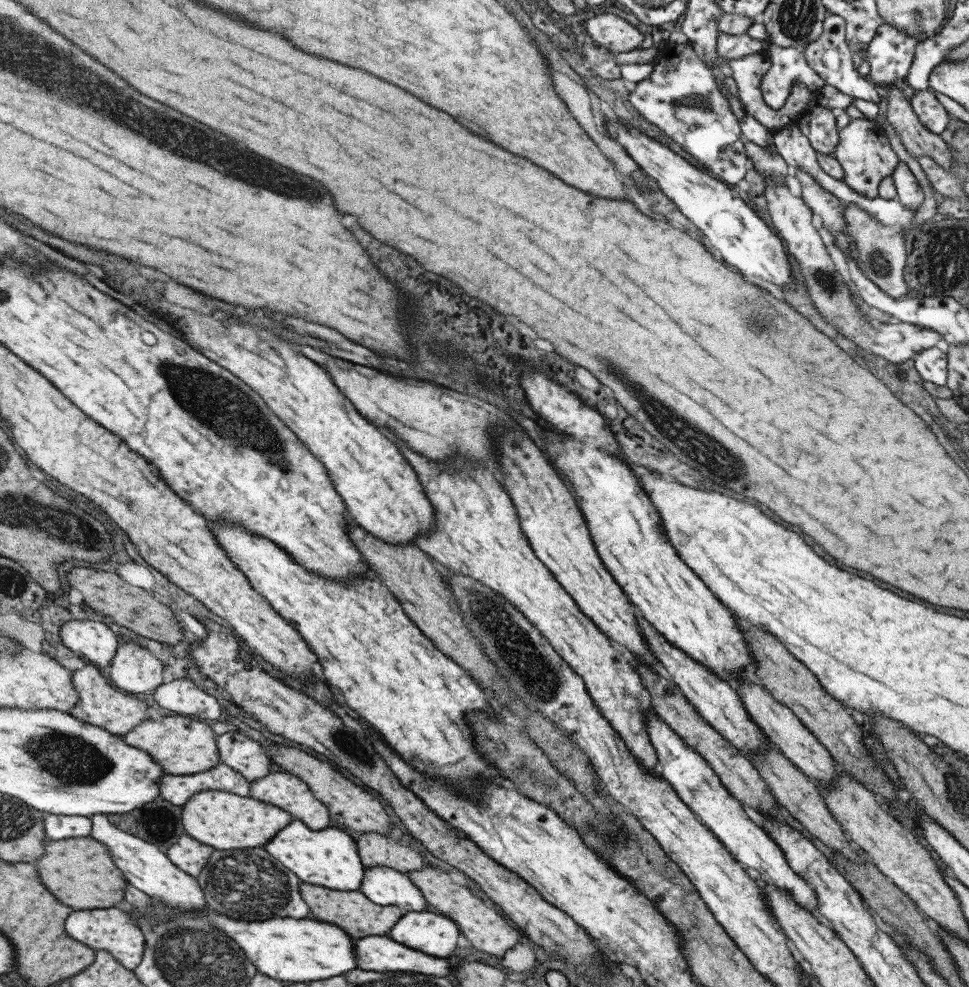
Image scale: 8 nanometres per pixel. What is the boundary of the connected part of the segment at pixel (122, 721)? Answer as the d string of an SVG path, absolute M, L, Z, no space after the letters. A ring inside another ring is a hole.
M86 661L82 669L74 671L73 680L76 684L76 689L80 692L81 700L80 704L74 708L72 715L79 720L95 724L107 732L123 736L131 731L133 727L136 727L137 724L141 723L142 720L148 718L145 701L131 698L131 694L113 690L107 684L107 680L101 676L99 666Z

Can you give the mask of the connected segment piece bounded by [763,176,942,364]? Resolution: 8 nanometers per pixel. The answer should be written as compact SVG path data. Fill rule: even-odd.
M763 176L765 188L766 218L769 226L775 231L787 255L795 260L799 266L799 276L803 280L803 286L815 307L815 310L829 322L839 334L855 342L859 348L865 352L871 352L873 356L879 356L887 362L899 364L906 360L911 360L917 356L918 352L926 348L934 347L938 340L942 339L940 334L927 328L915 326L901 321L889 322L889 324L869 324L869 318L857 311L855 303L850 297L847 282L843 280L841 274L835 270L833 262L819 237L819 231L811 225L810 208L802 201L801 197L795 197L789 193L789 189L783 184L773 184L768 176Z

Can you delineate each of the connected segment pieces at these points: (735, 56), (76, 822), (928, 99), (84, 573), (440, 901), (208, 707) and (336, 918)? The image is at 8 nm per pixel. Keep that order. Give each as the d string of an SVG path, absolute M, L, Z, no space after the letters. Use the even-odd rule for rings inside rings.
M719 32L715 41L715 53L720 59L739 60L748 54L765 52L768 46L767 41L753 40L745 34L729 35Z
M46 814L46 822L53 840L87 838L93 830L92 817Z
M930 89L908 92L908 101L917 120L929 132L939 135L940 132L947 131L945 125L948 121L948 115Z
M74 567L67 573L67 580L80 591L85 603L100 616L109 616L111 621L139 636L156 640L165 645L174 645L181 640L181 629L165 601L142 588L131 586L115 573L89 567Z
M423 867L421 870L407 872L407 876L409 880L412 880L414 886L417 886L419 892L425 896L429 906L433 906L439 914L449 916L457 924L459 932L471 942L471 946L476 951L501 958L505 955L507 949L511 949L511 947L519 943L521 932L518 929L511 928L507 924L507 920L491 910L491 908L485 907L485 904L475 897L470 889L463 886L463 883L452 878L446 872L440 873L433 868Z
M174 678L160 684L152 695L161 708L178 715L204 721L217 721L224 717L223 698L186 678Z
M301 884L299 886L301 898L305 900L305 904L309 906L311 914L319 920L337 924L343 932L347 932L353 938L361 938L361 936L381 936L387 934L389 928L406 913L400 908L385 908L385 906L377 906L373 902L369 902L365 896L361 896L361 892L335 892L329 888L317 888L311 884Z

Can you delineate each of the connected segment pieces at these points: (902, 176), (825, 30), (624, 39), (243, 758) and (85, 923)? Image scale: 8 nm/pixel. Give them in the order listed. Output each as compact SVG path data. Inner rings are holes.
M899 162L895 170L890 174L895 187L896 198L906 209L915 211L924 199L924 191L917 184L917 179L913 176L910 168Z
M827 14L822 24L822 31L819 37L804 46L804 57L809 68L815 71L815 74L824 80L824 84L834 86L847 96L861 98L861 100L870 100L879 102L880 89L867 83L856 71L856 63L853 53L847 48L846 42L846 22L837 14Z
M601 14L587 20L588 36L613 54L639 48L644 37L636 27L613 14Z
M239 731L226 732L216 737L215 747L220 762L240 772L249 782L269 774L272 760L265 748L252 742Z
M117 907L97 908L97 910L83 910L73 912L69 916L69 924L66 924L69 936L87 944L96 951L109 952L123 968L133 970L140 964L141 956L144 955L144 936L132 918Z

